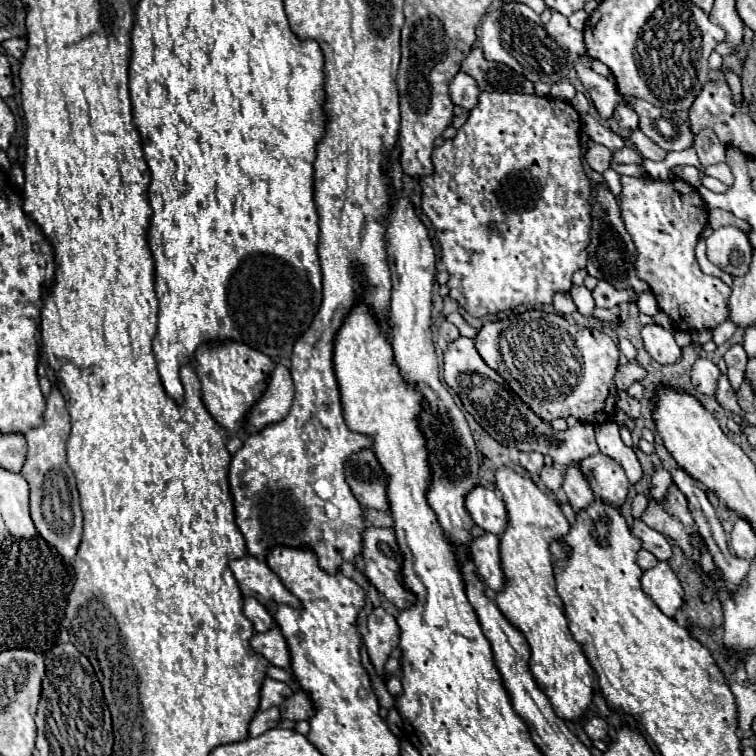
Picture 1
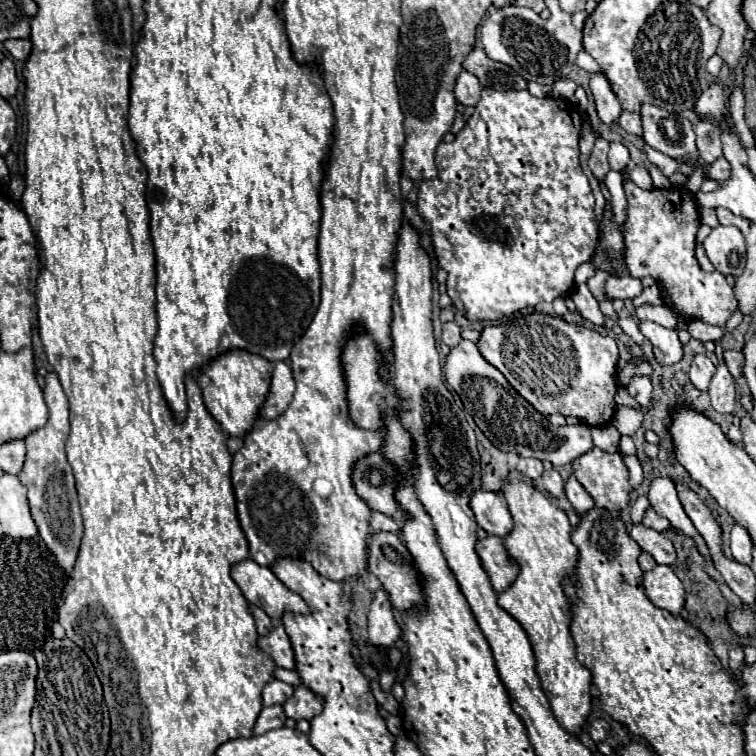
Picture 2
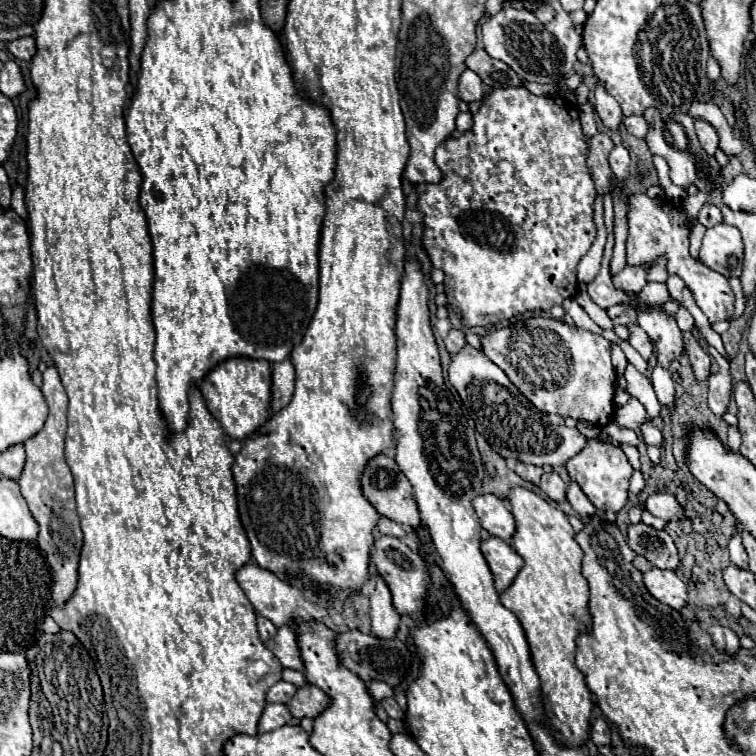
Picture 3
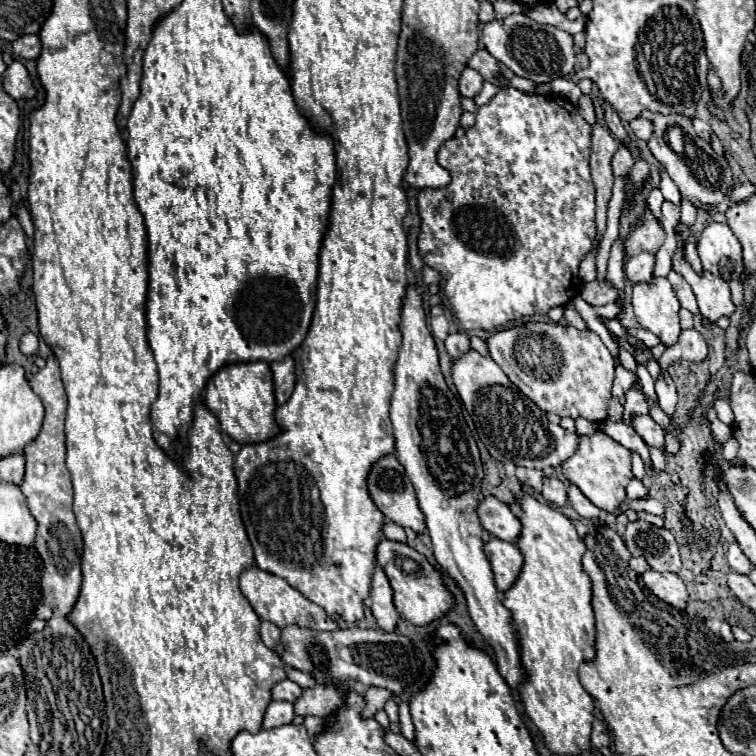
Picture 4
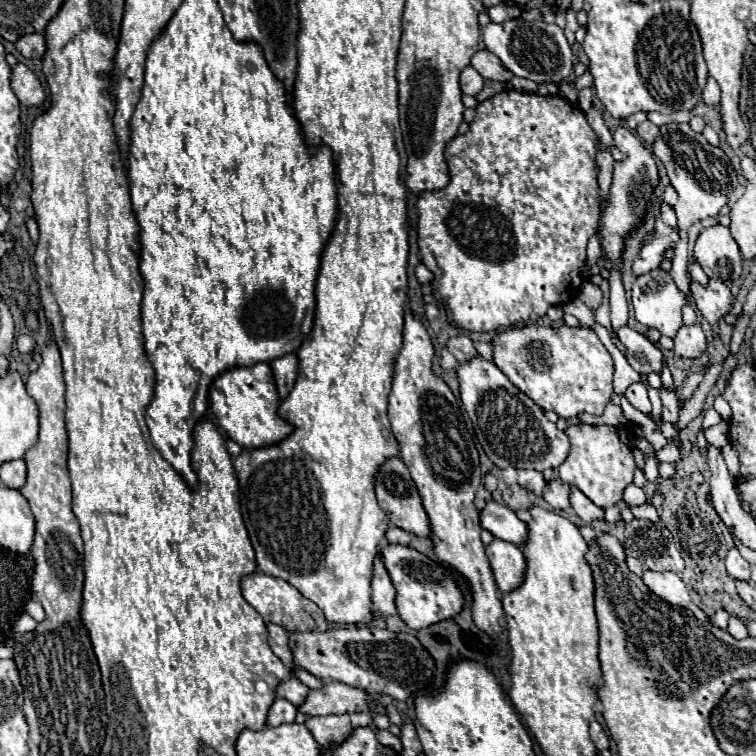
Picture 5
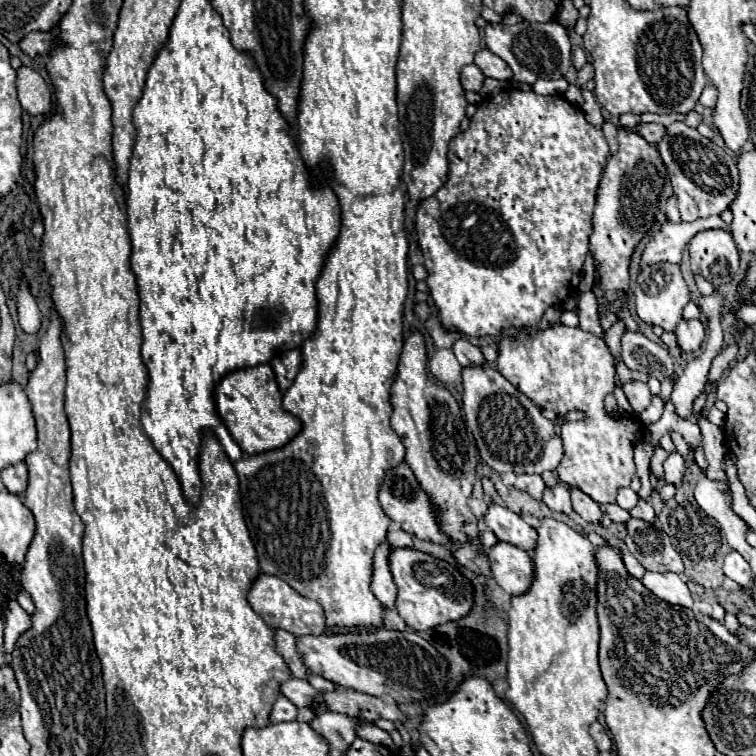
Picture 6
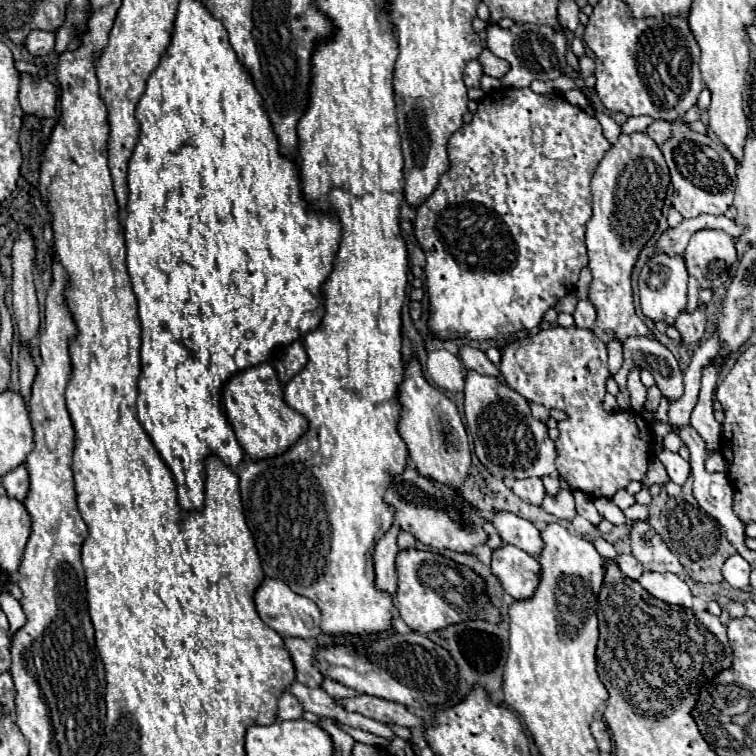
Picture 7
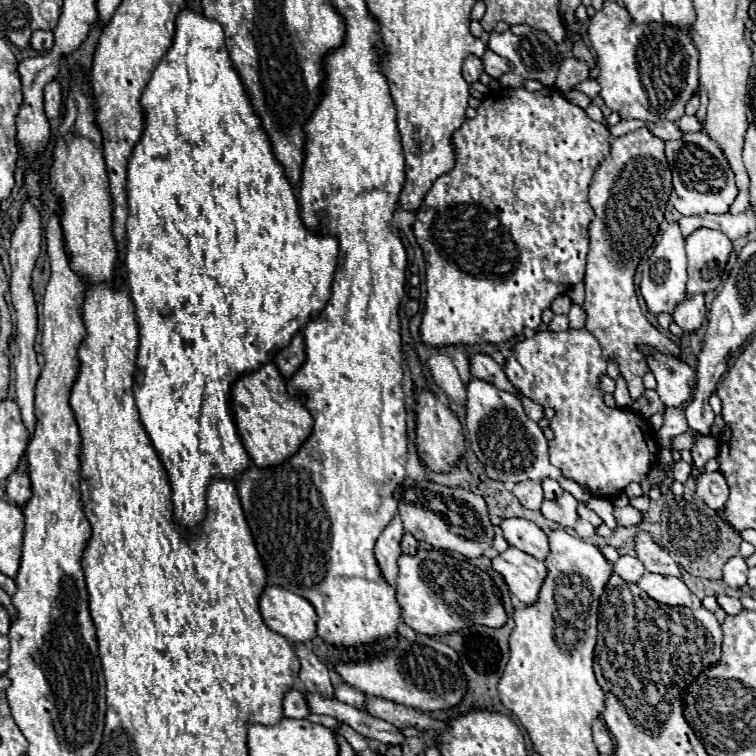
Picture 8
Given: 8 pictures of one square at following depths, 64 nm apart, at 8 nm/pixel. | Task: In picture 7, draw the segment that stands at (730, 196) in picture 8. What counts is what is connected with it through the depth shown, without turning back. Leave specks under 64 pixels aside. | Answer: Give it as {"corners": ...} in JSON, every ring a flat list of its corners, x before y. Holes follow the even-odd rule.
{"corners":[[674,122,672,138,660,144,660,150,670,168,676,200,680,202,674,206,682,218,694,218,700,214,724,214,732,206,736,188,736,160,724,146,716,144,710,136,690,130,684,122,680,122,680,126]]}

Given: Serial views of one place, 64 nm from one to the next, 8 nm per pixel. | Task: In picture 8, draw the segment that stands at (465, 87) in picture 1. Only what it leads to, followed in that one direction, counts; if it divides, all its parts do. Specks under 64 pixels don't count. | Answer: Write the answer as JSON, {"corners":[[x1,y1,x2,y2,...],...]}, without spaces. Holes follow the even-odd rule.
{"corners":[[476,56,466,58,462,72,464,72,464,80,466,80,468,84,474,84,474,82,480,78,480,74,482,74,482,60,476,58]]}

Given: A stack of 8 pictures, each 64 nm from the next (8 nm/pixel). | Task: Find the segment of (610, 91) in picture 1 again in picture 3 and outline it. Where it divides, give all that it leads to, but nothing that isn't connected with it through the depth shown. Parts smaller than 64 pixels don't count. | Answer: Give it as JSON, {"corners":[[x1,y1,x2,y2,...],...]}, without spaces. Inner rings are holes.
{"corners":[[596,84,596,90,594,90,594,96,596,96,596,112,600,116,600,120,604,122,606,128,610,130,618,130,620,126,620,120,622,120,622,108,620,104,608,94,608,90,604,88,604,84]]}

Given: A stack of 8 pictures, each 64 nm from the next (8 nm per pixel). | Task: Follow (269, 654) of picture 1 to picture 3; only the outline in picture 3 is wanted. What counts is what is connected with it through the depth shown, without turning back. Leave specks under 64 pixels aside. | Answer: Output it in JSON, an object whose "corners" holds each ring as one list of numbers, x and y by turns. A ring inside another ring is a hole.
{"corners":[[280,626,276,636,272,636,272,640,266,642,266,648,280,660,280,664,284,668,304,670,302,660,300,660,300,652,298,652,298,644,296,644,296,636,294,636,292,628]]}

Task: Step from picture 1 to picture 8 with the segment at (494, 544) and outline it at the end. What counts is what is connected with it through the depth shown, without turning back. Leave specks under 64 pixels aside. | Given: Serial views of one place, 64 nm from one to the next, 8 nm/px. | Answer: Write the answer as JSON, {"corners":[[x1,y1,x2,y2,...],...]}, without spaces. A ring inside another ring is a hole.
{"corners":[[510,546,506,552,492,558,492,568,502,574,512,596,522,604,534,604,540,592,540,586,546,576,544,562,534,556]]}

